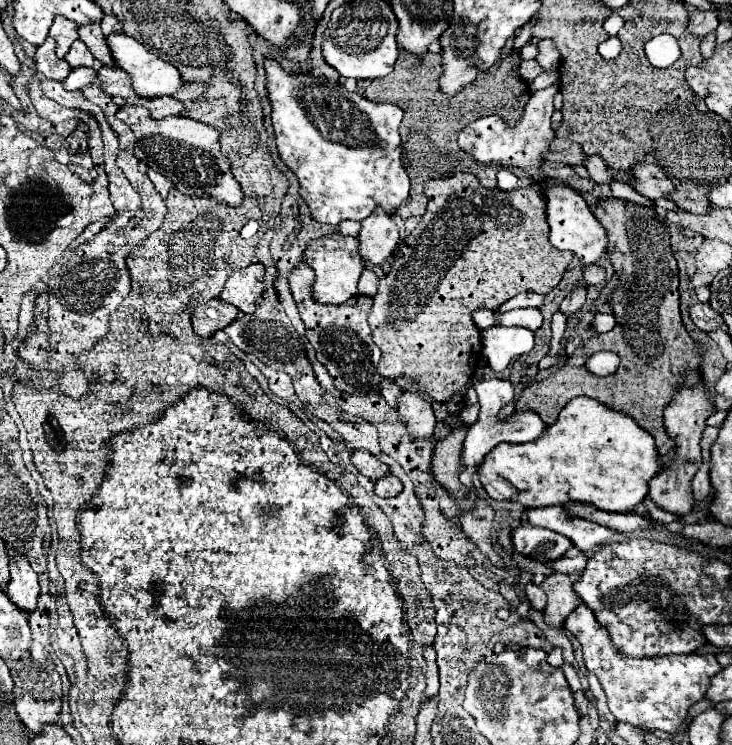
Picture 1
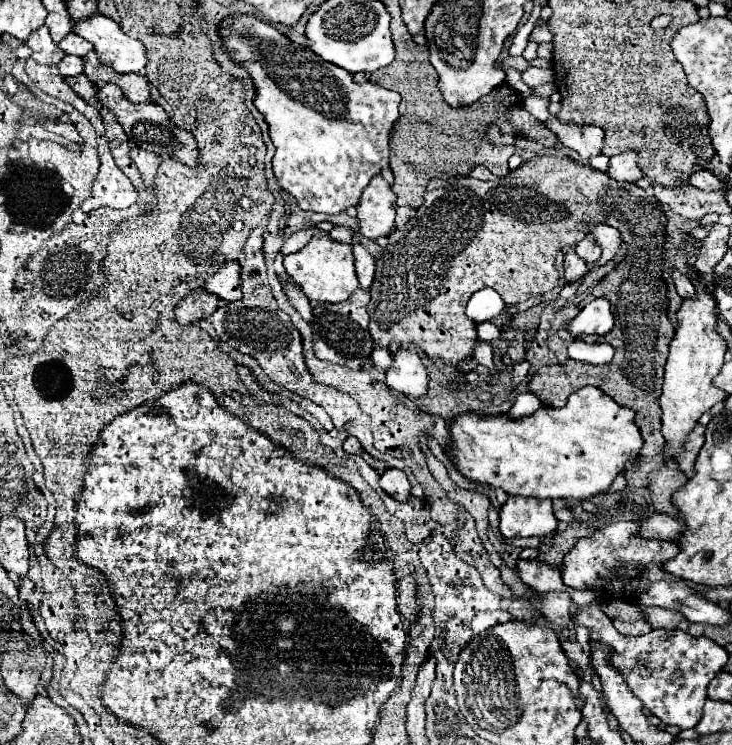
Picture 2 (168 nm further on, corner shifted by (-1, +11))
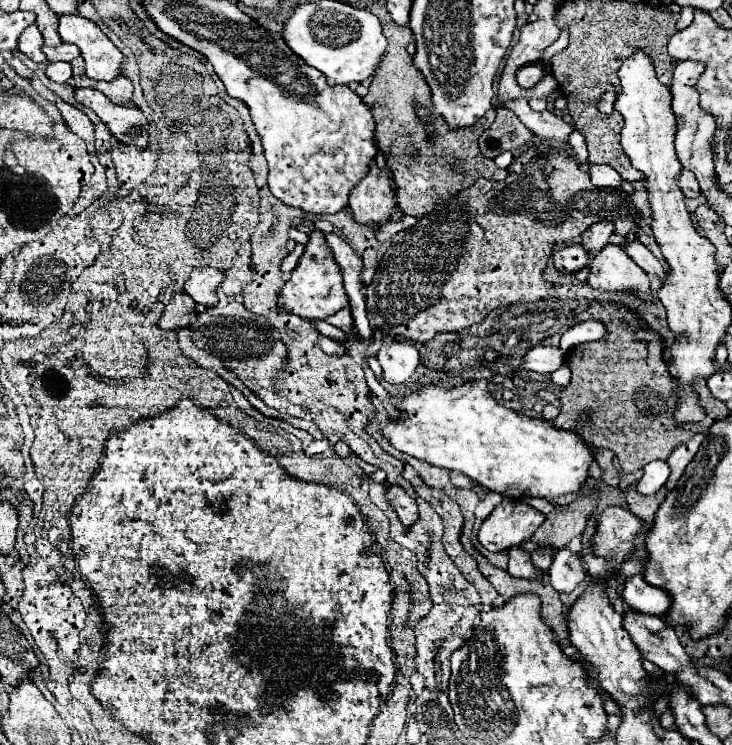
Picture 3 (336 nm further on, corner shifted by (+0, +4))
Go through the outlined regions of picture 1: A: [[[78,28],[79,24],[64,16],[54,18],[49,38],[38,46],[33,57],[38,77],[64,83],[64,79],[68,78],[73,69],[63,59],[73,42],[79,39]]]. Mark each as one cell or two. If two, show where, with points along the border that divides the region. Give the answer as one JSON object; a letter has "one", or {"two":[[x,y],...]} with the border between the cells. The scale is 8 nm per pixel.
{"A":{"two":[[49,37],[55,41],[55,53],[62,59]]}}

